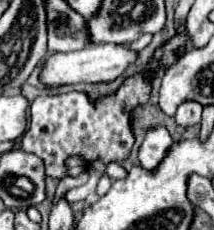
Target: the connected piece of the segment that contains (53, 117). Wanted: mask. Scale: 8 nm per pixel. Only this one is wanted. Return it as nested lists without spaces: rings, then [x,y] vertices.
[[[186,31],[176,33],[172,39],[168,39],[154,51],[152,61],[146,65],[144,73],[134,73],[132,77],[126,77],[114,93],[104,95],[100,99],[90,99],[86,93],[80,91],[60,95],[38,95],[30,103],[30,127],[22,135],[22,151],[38,155],[44,161],[46,177],[52,179],[62,179],[68,175],[66,159],[70,157],[80,157],[88,165],[96,159],[102,159],[104,165],[128,159],[134,145],[134,133],[130,127],[132,111],[148,103],[152,93],[152,77],[160,69],[172,65],[178,57],[178,49],[182,45],[188,45],[190,41],[192,39]]]

